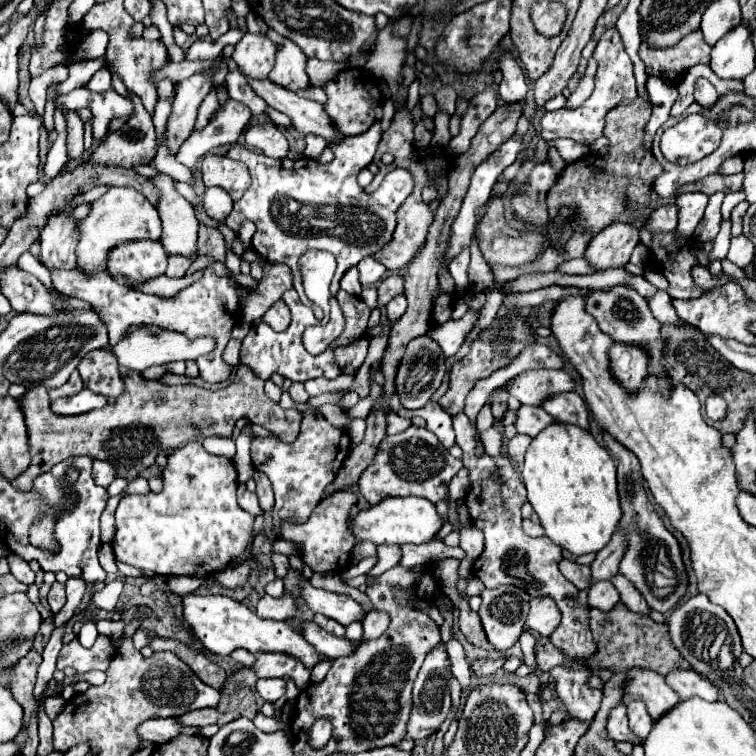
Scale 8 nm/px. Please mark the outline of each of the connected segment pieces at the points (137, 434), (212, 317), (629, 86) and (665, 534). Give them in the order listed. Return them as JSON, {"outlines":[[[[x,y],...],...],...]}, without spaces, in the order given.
{"outlines":[[[[238,365],[232,383],[222,389],[206,389],[198,385],[166,385],[162,379],[146,379],[138,371],[126,369],[122,369],[122,377],[126,389],[112,405],[76,417],[62,417],[52,413],[48,391],[40,385],[28,389],[18,399],[28,429],[32,463],[24,471],[24,477],[16,477],[12,481],[14,489],[28,491],[32,477],[50,471],[52,465],[76,455],[108,459],[116,465],[116,475],[128,477],[128,481],[132,481],[142,469],[154,463],[160,451],[170,453],[172,449],[196,437],[230,437],[234,423],[240,417],[247,417],[253,424],[270,429],[284,443],[292,443],[300,429],[302,413],[296,409],[282,411],[278,403],[272,403],[272,399],[264,393],[264,383],[256,377],[256,373],[246,369],[246,365]]],[[[210,267],[204,269],[204,277],[200,281],[188,285],[176,297],[146,295],[126,285],[118,285],[106,271],[94,273],[92,277],[84,277],[80,269],[68,269],[68,271],[60,269],[52,273],[52,285],[54,289],[60,289],[60,293],[68,297],[76,297],[76,299],[88,301],[90,305],[96,305],[96,313],[100,313],[100,317],[108,321],[108,333],[110,333],[112,345],[116,345],[124,337],[130,325],[156,325],[162,329],[174,329],[174,331],[182,331],[188,339],[194,339],[198,335],[212,335],[216,337],[218,343],[212,353],[214,357],[198,357],[200,377],[208,383],[220,383],[232,371],[232,367],[220,359],[220,353],[230,339],[230,329],[236,325],[238,297],[234,291],[234,283],[228,277],[216,277]]],[[[616,27],[606,29],[604,35],[600,37],[596,49],[594,49],[594,59],[598,63],[598,71],[596,71],[596,89],[592,91],[592,95],[578,107],[578,109],[558,109],[552,113],[546,113],[540,121],[542,131],[540,135],[550,141],[556,137],[568,137],[574,141],[586,141],[586,143],[594,143],[604,129],[604,115],[608,113],[608,109],[612,109],[614,105],[618,105],[624,99],[634,99],[636,97],[636,81],[632,75],[632,61],[628,57],[628,53],[624,51],[624,43],[620,39],[620,33]]],[[[604,435],[604,439],[606,447],[610,449],[612,457],[618,463],[618,495],[622,505],[622,519],[618,529],[624,529],[624,533],[628,533],[628,549],[620,561],[620,573],[628,581],[632,581],[634,587],[644,595],[648,607],[666,613],[678,603],[678,599],[686,593],[688,587],[688,577],[680,559],[680,545],[676,537],[664,527],[662,519],[658,517],[658,513],[654,511],[646,497],[644,479],[636,455],[624,449],[610,435]]]]}

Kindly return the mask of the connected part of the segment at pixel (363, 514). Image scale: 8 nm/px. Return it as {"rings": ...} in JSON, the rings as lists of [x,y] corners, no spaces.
{"rings":[[[384,497],[380,503],[362,509],[352,519],[352,535],[358,541],[372,541],[374,545],[382,543],[428,543],[442,527],[442,517],[436,513],[436,507],[422,497]]]}

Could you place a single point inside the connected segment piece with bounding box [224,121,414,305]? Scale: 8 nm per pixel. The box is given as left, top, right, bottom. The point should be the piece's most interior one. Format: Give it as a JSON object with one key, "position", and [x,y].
{"position":[296,205]}

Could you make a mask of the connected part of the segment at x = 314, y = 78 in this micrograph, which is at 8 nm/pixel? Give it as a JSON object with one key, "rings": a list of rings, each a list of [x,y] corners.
{"rings":[[[308,59],[308,77],[312,85],[324,85],[326,81],[334,79],[344,69],[346,65],[342,63],[322,63],[318,59]]]}

